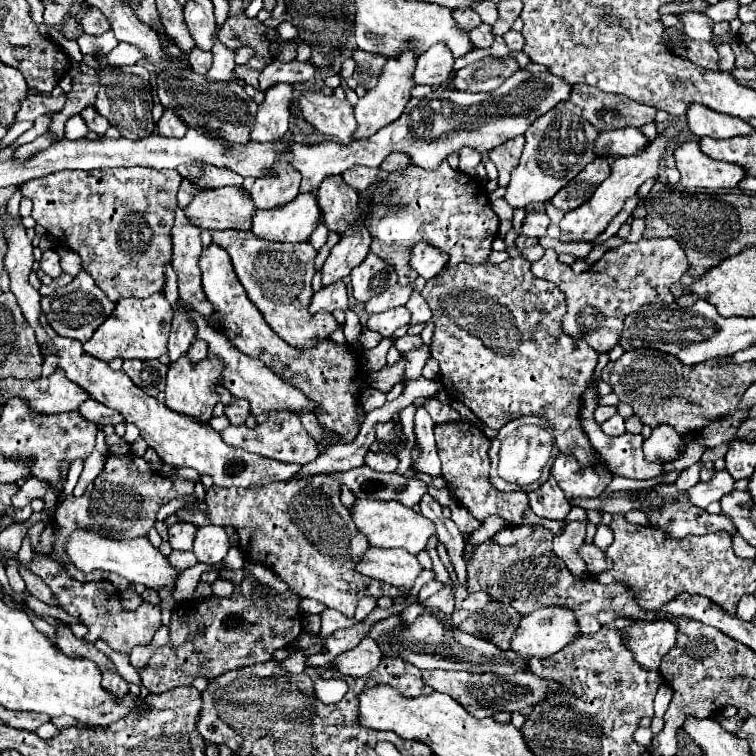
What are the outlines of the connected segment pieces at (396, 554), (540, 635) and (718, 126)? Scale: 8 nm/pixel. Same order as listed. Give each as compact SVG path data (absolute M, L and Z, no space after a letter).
M369 547L355 569L359 569L361 575L411 589L415 577L421 573L423 567L417 563L417 557L407 553L405 549Z
M543 607L519 621L517 631L511 639L511 651L523 661L531 657L551 657L571 643L577 633L575 613L565 607Z
M691 105L685 117L687 117L687 127L695 137L729 139L729 137L747 135L753 131L753 127L743 119L731 117L725 113L715 113L705 105Z

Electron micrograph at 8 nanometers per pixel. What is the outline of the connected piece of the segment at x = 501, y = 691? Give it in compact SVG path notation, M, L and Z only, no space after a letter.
M423 671L423 683L433 687L439 693L451 695L459 705L467 709L477 719L493 717L499 711L521 711L527 713L531 707L535 707L539 701L543 701L547 695L559 691L561 687L553 681L543 681L539 677L531 677L531 673L521 671L513 675L497 675L497 673L467 673L467 671Z

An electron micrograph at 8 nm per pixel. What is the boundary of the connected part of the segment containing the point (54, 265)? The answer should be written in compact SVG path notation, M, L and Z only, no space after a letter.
M53 249L43 251L43 259L39 261L39 265L41 265L41 271L47 273L47 275L51 275L53 279L63 273L63 269L61 269L61 265L59 265L59 255L57 255Z

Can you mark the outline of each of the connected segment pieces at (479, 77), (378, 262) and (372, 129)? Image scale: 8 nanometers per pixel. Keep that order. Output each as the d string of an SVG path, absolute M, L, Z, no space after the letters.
M485 57L477 63L471 63L459 69L455 77L455 85L459 91L471 91L471 93L495 91L517 69L519 69L519 63L513 57L505 57L505 59Z
M369 253L365 261L351 271L351 289L353 289L353 297L359 303L369 301L373 295L383 293L387 287L395 283L397 277L391 265L387 265L383 259L379 259L373 253Z
M407 51L403 53L399 59L387 59L385 67L383 67L383 73L379 77L379 83L377 87L373 87L371 91L365 93L365 97L359 99L359 103L355 105L355 119L357 119L357 129L355 129L355 137L357 139L367 139L371 137L373 133L377 133L383 125L389 125L391 121L395 121L407 101L411 99L411 89L415 87L415 81L413 81L413 71L415 71L415 61L417 57Z

